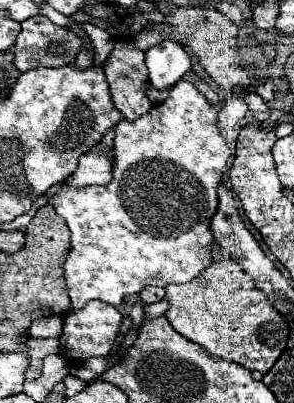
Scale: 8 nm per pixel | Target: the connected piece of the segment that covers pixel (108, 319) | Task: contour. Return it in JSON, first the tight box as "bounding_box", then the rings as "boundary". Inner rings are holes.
{"bounding_box":[49,79,231,363],"boundary":[[[181,79],[169,97],[153,105],[147,115],[135,121],[121,121],[115,127],[113,179],[105,187],[63,187],[63,191],[49,197],[49,205],[67,221],[73,245],[65,261],[65,279],[71,297],[71,309],[67,313],[71,315],[67,315],[63,335],[59,337],[59,353],[67,361],[77,363],[111,353],[123,321],[115,307],[125,295],[139,293],[147,285],[167,287],[171,283],[187,283],[211,265],[209,221],[219,207],[217,187],[231,159],[229,145],[217,127],[219,111],[221,105],[211,107],[193,83]]]}

